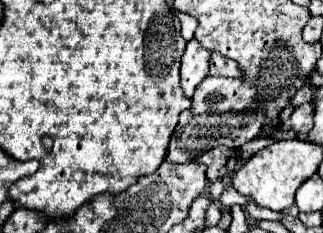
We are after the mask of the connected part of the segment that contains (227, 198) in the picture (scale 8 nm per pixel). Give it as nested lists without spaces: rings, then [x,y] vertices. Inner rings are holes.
[[[227,186],[219,198],[219,202],[225,206],[225,208],[231,208],[233,204],[239,204],[239,206],[245,206],[245,198],[241,198],[241,194],[237,194],[237,190],[233,190],[233,186]]]

